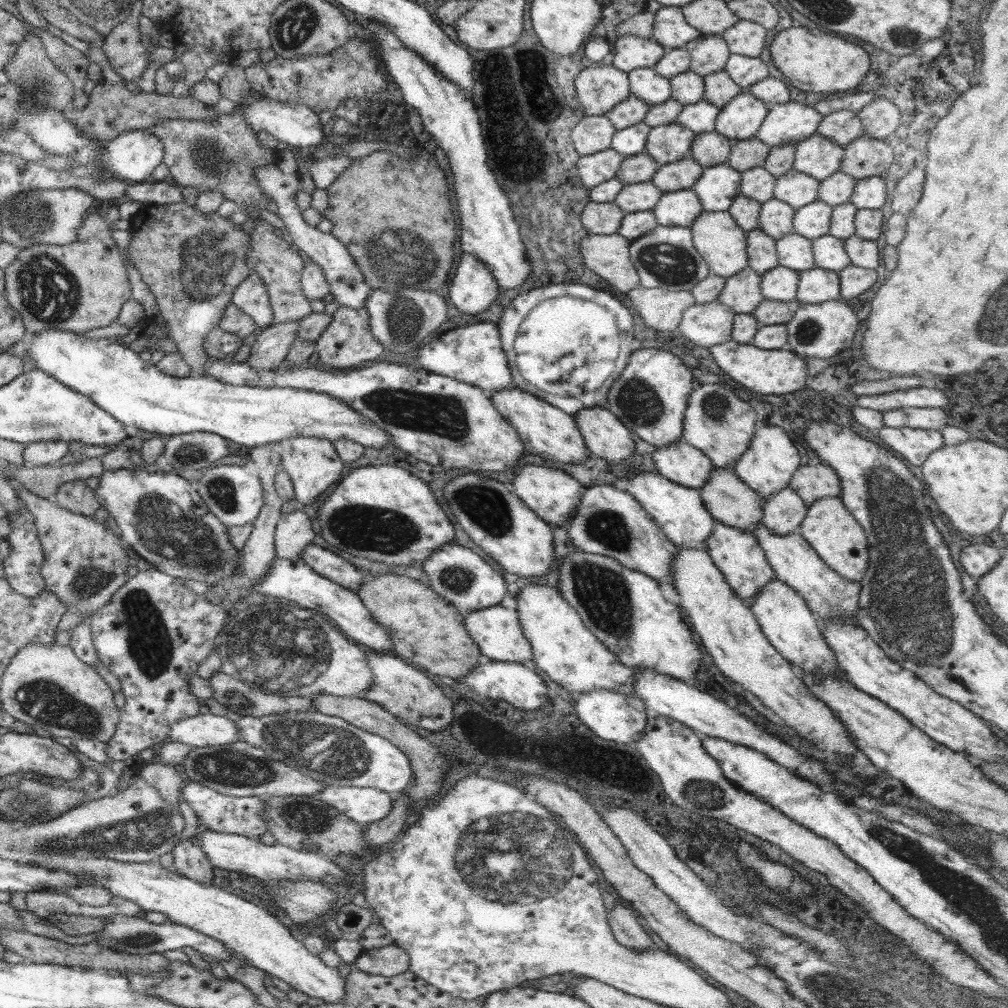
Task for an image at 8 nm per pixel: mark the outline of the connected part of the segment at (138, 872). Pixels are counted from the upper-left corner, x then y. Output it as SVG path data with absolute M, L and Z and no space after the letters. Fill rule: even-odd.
M58 850L47 851L41 855L48 858L46 866L49 869L62 869L77 875L88 875L95 880L94 886L102 886L102 888L109 890L112 895L133 900L146 911L160 912L172 924L182 924L182 926L193 928L223 942L231 951L244 957L252 966L274 976L280 982L288 983L292 988L307 994L309 997L322 998L324 1003L330 1004L339 1003L345 997L345 979L338 975L338 969L326 966L322 959L308 952L302 941L294 939L290 933L291 927L282 919L266 911L266 908L246 901L229 891L221 890L220 887L202 884L178 874L175 870L162 868L158 860L144 863L122 862L115 859L93 857L83 851L76 852L73 858L72 856L59 855Z

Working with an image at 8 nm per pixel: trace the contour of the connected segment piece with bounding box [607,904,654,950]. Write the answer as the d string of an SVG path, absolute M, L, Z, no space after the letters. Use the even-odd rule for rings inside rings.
M616 904L614 910L607 914L608 924L611 926L614 938L622 945L635 950L645 950L653 946L650 936L644 928L636 922L632 910Z

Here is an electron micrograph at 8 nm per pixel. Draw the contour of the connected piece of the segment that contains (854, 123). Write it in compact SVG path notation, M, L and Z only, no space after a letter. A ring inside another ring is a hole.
M838 110L825 115L818 125L820 136L836 142L842 148L863 136L865 130L857 113L850 110Z

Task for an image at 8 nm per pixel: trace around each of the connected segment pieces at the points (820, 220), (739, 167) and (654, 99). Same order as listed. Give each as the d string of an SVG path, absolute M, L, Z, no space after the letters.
M817 199L815 202L796 209L793 218L793 232L814 240L828 235L833 208Z
M756 137L742 141L733 141L732 152L726 162L732 169L742 173L743 171L763 167L771 148Z
M635 68L627 72L631 94L649 105L671 98L670 79L660 76L653 68Z

